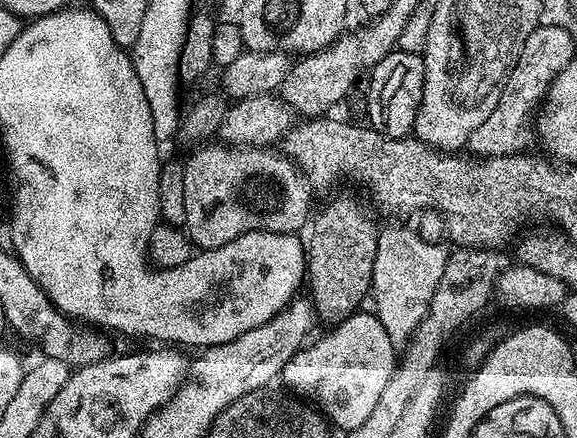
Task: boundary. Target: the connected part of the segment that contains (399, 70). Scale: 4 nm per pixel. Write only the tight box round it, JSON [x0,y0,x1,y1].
[366,49,426,138]

